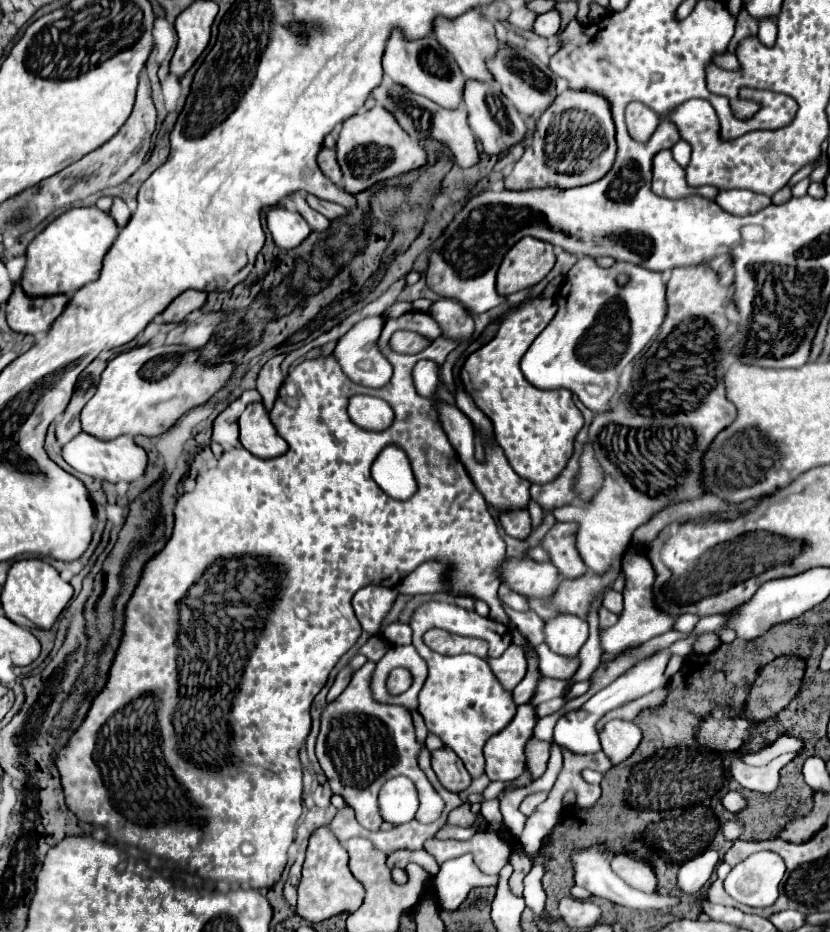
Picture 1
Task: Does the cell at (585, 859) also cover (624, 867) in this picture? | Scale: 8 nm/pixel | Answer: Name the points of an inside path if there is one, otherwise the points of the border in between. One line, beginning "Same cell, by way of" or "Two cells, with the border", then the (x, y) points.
Two cells, with the border (613, 857), (611, 861), (613, 871), (621, 879), (624, 879), (628, 886), (645, 893), (656, 893)

